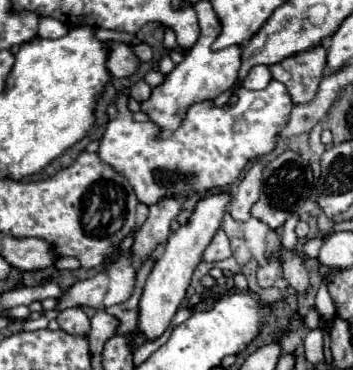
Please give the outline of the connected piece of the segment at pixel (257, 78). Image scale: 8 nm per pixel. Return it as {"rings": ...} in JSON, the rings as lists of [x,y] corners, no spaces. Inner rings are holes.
{"rings":[[[255,66],[247,74],[247,78],[243,80],[243,88],[247,88],[247,90],[261,90],[261,88],[267,86],[267,82],[271,82],[269,66]]]}

